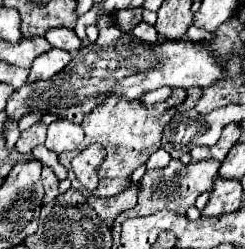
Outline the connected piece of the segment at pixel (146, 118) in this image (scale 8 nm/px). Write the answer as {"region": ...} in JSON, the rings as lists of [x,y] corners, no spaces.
{"region":[[[177,88],[173,90],[173,96],[167,102],[153,104],[149,110],[147,106],[143,106],[141,100],[125,100],[119,96],[109,96],[103,104],[99,104],[93,112],[89,112],[81,122],[81,128],[85,130],[85,140],[81,142],[81,150],[87,148],[89,144],[101,144],[107,150],[107,156],[99,170],[99,186],[93,190],[93,194],[113,196],[123,188],[127,188],[133,170],[145,164],[147,158],[161,148],[161,136],[165,124],[169,122],[169,114],[193,108],[199,96],[201,96],[199,88],[191,88],[191,90]]]}

